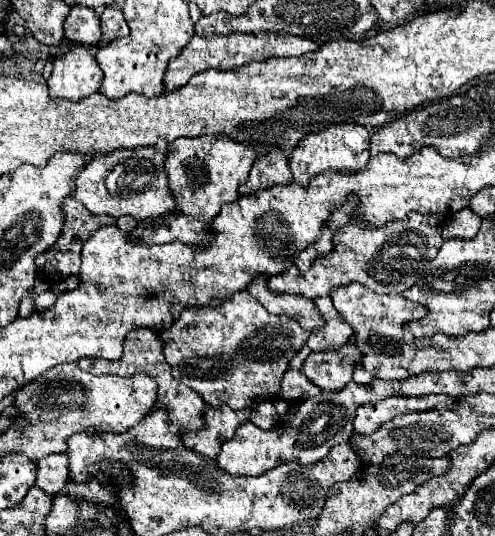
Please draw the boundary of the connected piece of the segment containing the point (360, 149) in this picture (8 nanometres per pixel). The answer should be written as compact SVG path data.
M343 122L335 124L331 128L325 128L321 132L305 136L301 140L301 146L297 146L289 158L289 168L293 172L293 180L307 188L311 178L317 174L323 174L327 170L341 170L341 172L353 172L365 168L369 162L369 132L365 126L355 122Z

